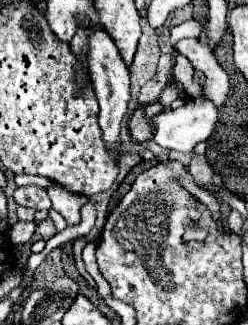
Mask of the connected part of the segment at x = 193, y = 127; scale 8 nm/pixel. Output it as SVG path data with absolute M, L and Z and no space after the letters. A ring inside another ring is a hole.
M208 98L188 100L184 106L160 112L154 124L154 142L166 150L192 152L198 142L208 140L214 130L218 110Z

